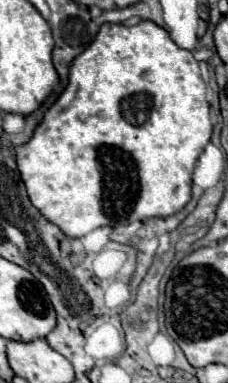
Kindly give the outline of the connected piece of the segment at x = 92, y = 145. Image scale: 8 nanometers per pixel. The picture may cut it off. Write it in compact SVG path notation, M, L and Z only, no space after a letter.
M140 21L134 27L126 25L114 25L114 23L104 23L84 53L80 53L70 69L68 69L68 85L66 89L58 95L58 99L46 109L42 115L42 121L36 125L32 137L28 143L22 143L16 147L16 165L22 177L22 183L26 187L26 193L32 201L32 205L50 221L54 223L66 237L78 239L84 237L86 233L98 229L98 227L122 227L130 225L134 221L146 221L152 217L170 217L178 213L188 201L190 201L190 187L192 187L192 171L194 165L204 151L206 143L210 141L212 135L212 123L210 123L210 107L206 103L206 83L200 75L198 61L194 59L192 53L180 49L170 37L168 31L158 27L152 21Z

